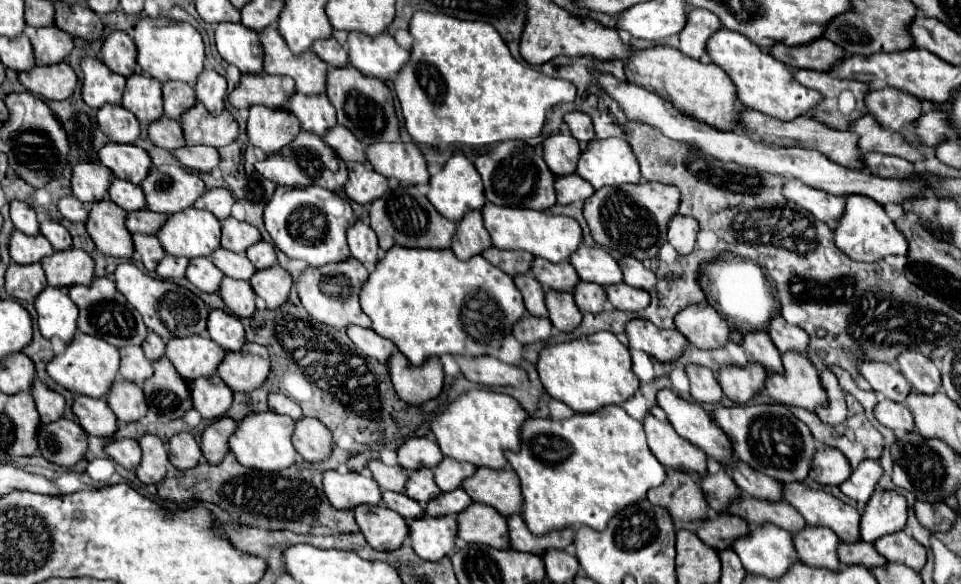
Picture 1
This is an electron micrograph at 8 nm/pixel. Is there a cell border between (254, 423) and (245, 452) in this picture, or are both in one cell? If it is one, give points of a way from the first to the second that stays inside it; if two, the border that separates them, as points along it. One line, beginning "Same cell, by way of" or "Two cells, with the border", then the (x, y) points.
Same cell, by way of (242, 445)

